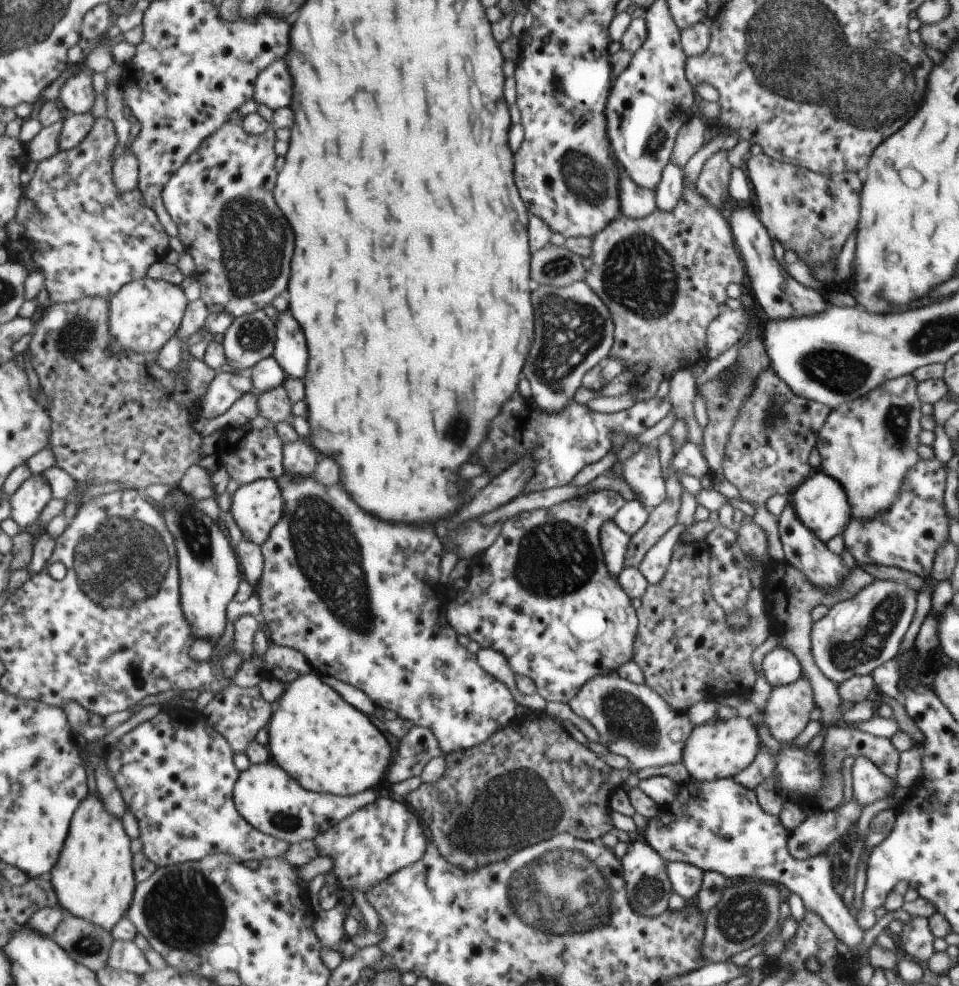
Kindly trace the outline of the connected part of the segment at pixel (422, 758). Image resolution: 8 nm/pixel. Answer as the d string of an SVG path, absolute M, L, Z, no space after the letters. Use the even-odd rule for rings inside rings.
M413 726L399 739L397 752L387 769L385 780L393 784L419 777L421 769L429 760L442 756L443 752L435 734L428 728Z

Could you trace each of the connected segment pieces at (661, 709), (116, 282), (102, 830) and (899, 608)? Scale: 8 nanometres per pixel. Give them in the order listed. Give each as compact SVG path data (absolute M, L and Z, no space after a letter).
M615 672L590 678L568 702L569 708L595 728L608 752L625 756L634 772L682 762L686 740L694 726L683 712L672 709L647 685L636 685Z
M101 117L96 120L93 130L79 146L71 150L61 150L50 159L37 164L34 176L24 187L22 205L18 208L19 214L7 226L10 238L6 240L5 246L11 252L11 258L19 258L20 256L20 261L30 271L35 270L35 268L39 268L42 271L45 278L43 286L49 292L52 304L75 302L83 300L85 297L105 297L107 300L111 300L127 283L147 277L150 268L156 262L165 261L171 251L169 249L170 234L165 230L155 210L147 206L139 188L129 192L121 192L115 184L113 152L117 148L117 141L118 131L115 123L109 117Z
M98 794L89 795L74 814L70 834L50 877L60 905L76 917L112 931L126 916L138 886L131 838Z
M877 580L863 587L855 597L828 607L828 611L812 626L811 652L816 665L828 679L838 684L853 675L869 675L874 668L892 659L911 622L916 607L916 592L903 583Z

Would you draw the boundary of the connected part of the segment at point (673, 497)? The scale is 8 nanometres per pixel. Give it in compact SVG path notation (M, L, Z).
M670 463L667 477L664 478L665 498L648 510L645 524L633 536L629 536L625 567L638 567L647 550L676 523L682 493L682 486L679 483L680 476L681 474Z

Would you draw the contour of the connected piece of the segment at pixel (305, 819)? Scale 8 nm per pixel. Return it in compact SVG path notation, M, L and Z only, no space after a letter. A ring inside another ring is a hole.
M273 760L252 764L242 771L234 788L234 801L243 818L257 830L283 839L291 845L314 840L359 809L376 803L378 798L377 792L372 789L346 797L307 790L299 784L298 779L294 779Z

